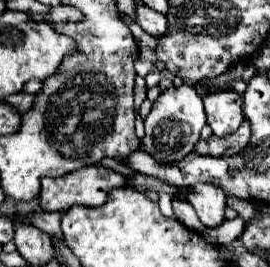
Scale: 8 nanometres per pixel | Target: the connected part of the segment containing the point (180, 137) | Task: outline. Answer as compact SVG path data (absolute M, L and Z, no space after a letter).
M192 85L170 87L156 99L150 115L146 117L144 147L158 161L164 161L164 163L176 161L176 159L188 155L196 147L196 143L200 141L200 129L204 125L206 125L204 101L198 95L198 91Z

